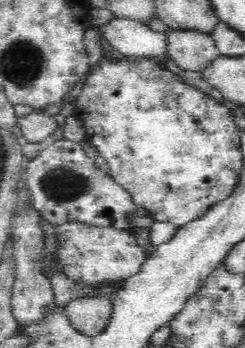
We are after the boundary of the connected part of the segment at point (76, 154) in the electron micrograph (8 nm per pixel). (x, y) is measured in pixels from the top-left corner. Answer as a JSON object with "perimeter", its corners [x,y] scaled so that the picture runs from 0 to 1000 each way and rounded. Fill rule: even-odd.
{"perimeter":[[[253,391],[220,402],[98,477],[98,511],[135,575],[135,595],[212,647],[327,638],[339,644],[535,661],[547,624],[588,615],[539,557],[424,497],[335,431],[318,405]]]}

